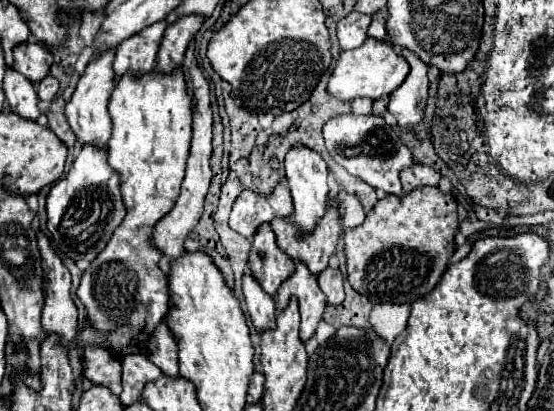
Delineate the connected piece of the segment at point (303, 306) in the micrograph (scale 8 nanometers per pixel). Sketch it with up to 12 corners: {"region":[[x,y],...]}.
{"region":[[301,261],[277,291],[279,311],[299,299],[301,339],[323,317],[327,299]]}

